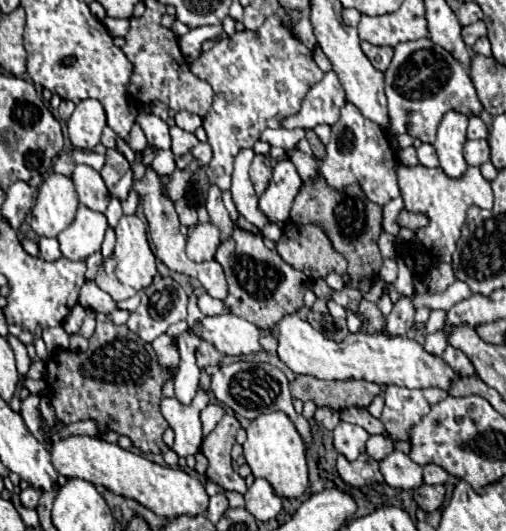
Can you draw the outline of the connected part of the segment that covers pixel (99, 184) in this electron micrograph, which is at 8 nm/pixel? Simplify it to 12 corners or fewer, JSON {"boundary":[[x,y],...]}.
{"boundary":[[77,164],[71,180],[81,204],[105,212],[109,190],[97,170]]}

